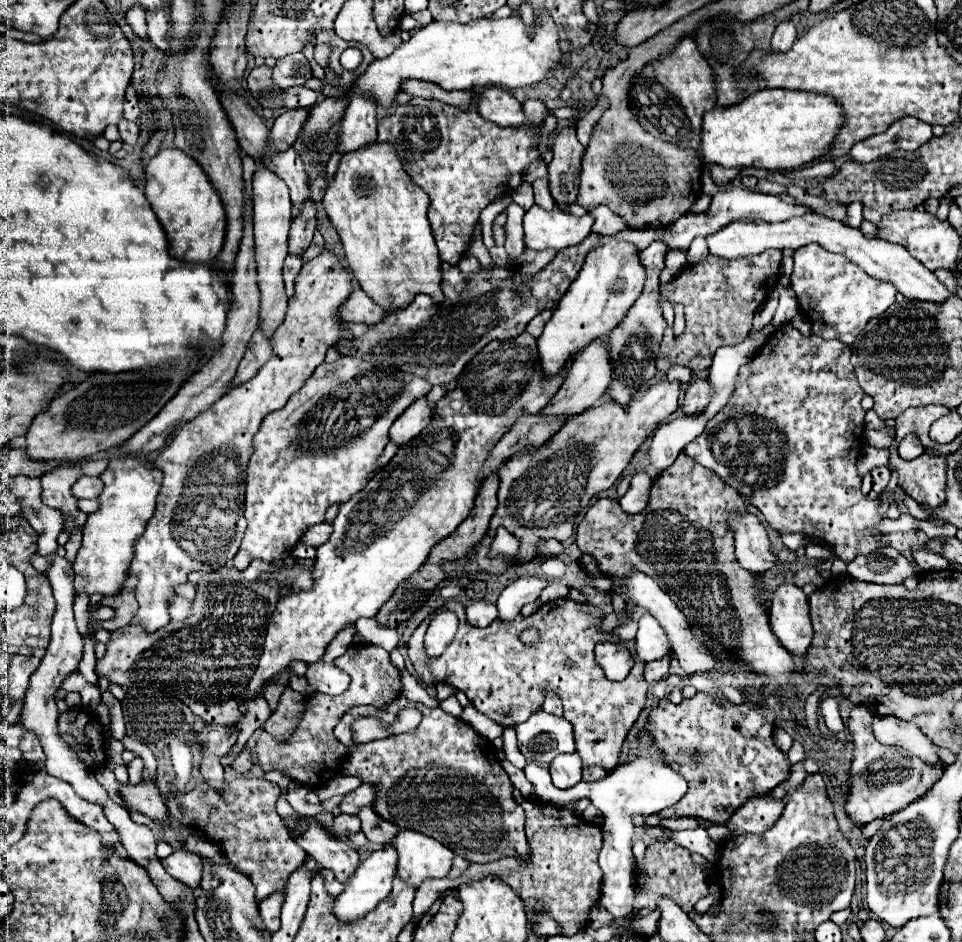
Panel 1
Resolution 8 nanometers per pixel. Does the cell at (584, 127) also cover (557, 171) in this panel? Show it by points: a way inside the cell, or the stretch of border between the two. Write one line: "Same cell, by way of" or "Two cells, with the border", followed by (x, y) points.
Two cells, with the border (575, 126), (577, 138), (581, 145), (583, 146), (583, 148), (585, 149)

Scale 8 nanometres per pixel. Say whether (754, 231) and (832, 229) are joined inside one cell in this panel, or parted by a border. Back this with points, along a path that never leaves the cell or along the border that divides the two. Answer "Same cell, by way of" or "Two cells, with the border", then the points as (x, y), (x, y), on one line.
Same cell, by way of (802, 237)

